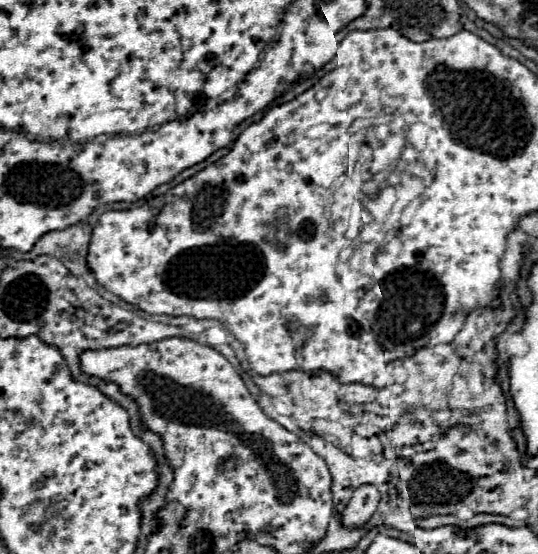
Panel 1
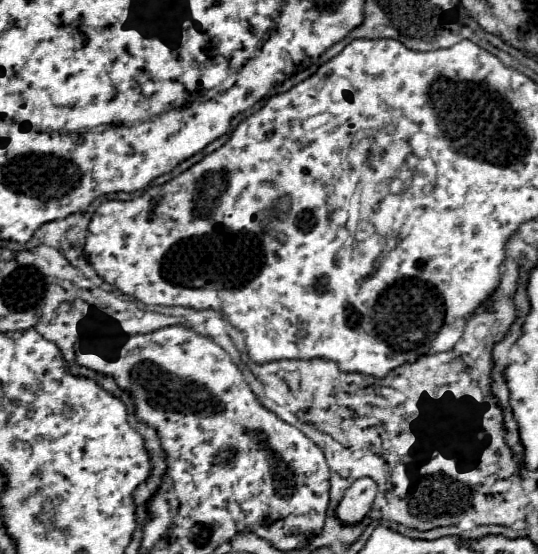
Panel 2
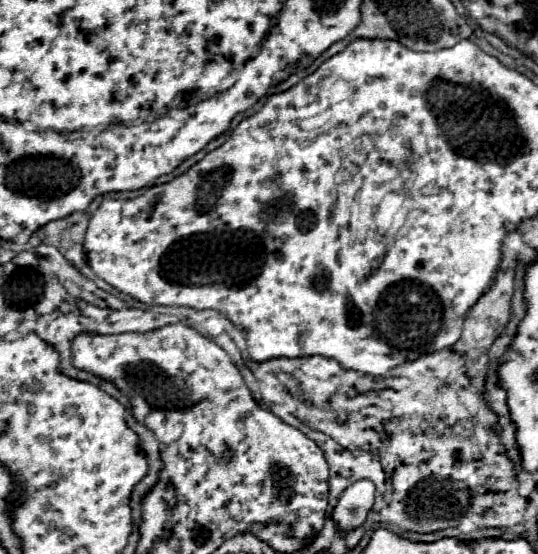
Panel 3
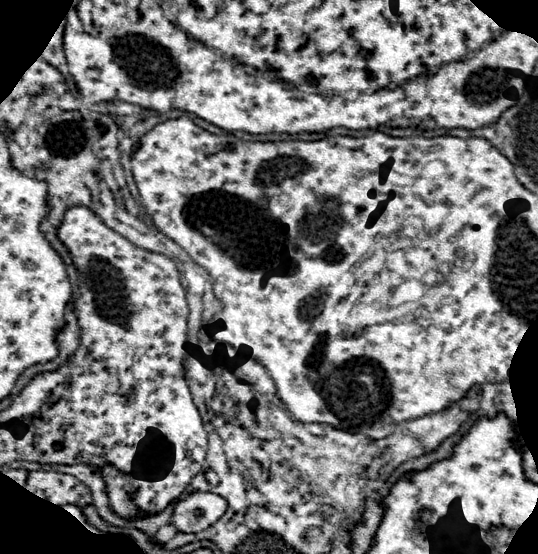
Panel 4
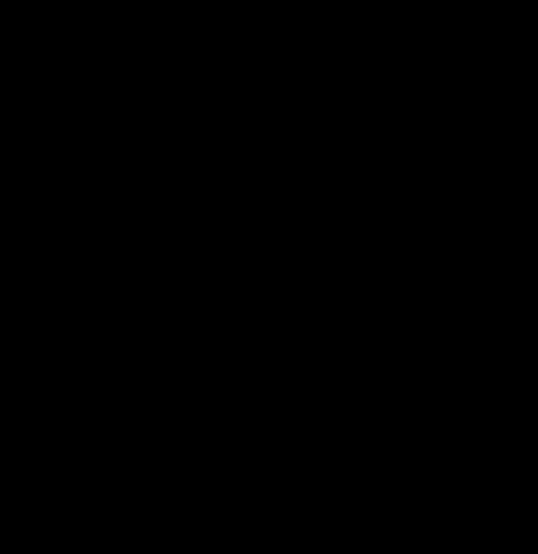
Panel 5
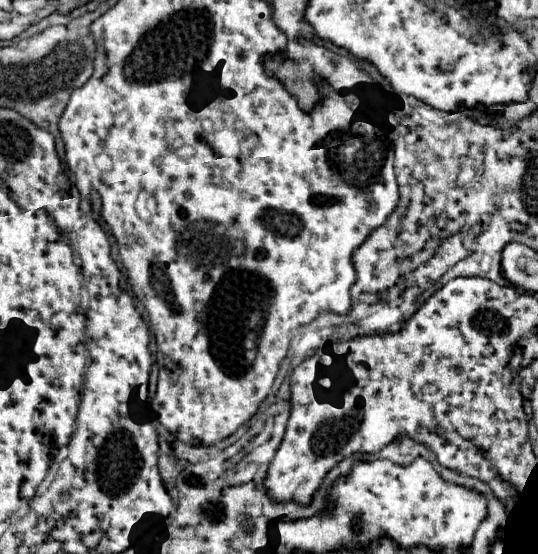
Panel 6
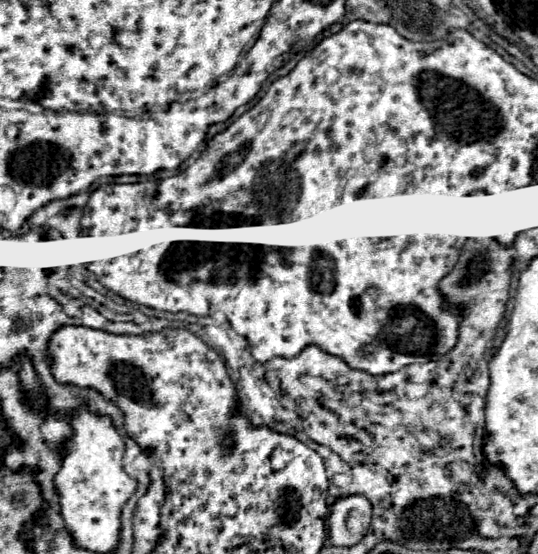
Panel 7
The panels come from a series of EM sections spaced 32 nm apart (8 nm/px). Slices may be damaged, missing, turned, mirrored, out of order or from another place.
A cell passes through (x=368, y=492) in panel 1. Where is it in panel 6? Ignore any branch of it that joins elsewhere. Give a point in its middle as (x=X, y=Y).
(x=525, y=268)

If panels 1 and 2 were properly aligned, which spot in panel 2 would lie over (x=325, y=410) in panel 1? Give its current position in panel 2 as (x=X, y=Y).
(x=323, y=401)

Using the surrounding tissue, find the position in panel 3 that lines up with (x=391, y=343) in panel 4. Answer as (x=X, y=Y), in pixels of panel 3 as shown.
(x=406, y=257)

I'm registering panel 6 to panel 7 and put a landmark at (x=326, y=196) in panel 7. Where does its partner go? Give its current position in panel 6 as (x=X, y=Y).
(x=233, y=199)

